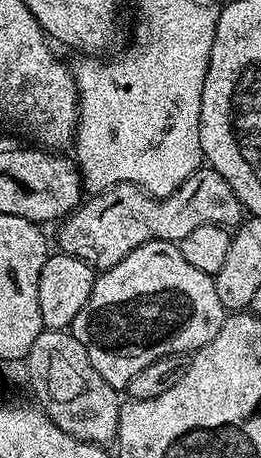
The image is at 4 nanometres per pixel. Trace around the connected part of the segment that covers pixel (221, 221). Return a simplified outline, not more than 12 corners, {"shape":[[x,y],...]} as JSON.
{"shape":[[205,164],[166,198],[129,182],[86,197],[56,249],[100,272],[243,207]]}

